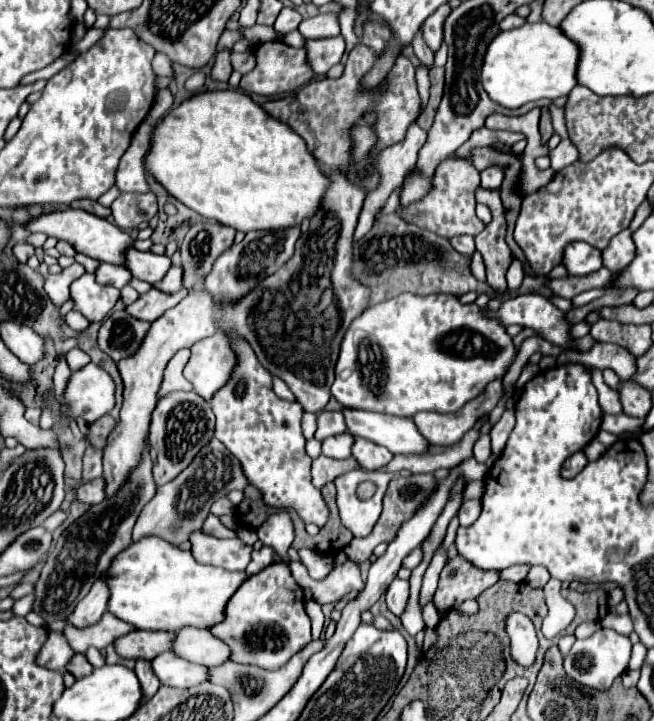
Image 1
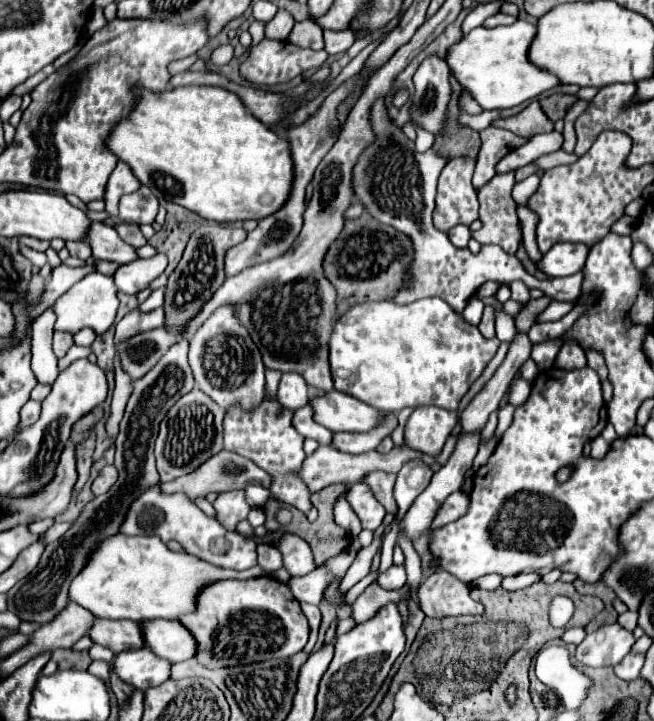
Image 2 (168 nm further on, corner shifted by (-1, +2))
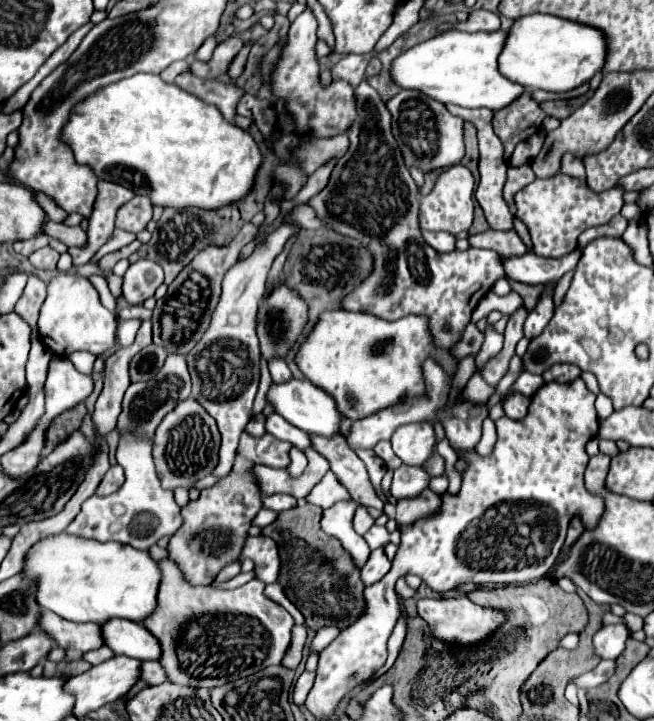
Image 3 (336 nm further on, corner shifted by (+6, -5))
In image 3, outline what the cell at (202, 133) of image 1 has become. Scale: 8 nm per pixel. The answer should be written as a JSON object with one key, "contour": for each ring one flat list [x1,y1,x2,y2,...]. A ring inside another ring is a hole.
{"contour":[[136,74,136,76,124,78,116,84,110,84,106,88,98,90,96,94,88,96,84,102,80,102,72,110,70,120,68,120,68,124,64,126,64,132,62,132,62,140,72,148,74,156,76,156,76,162,90,166,100,180,116,182,116,184,132,190,134,194,148,196,154,206,176,208,176,210,182,210,182,208,188,208,188,206,200,206,202,210,220,210,220,206,232,206,232,204,244,200,246,196,250,196,250,192,254,188,254,182,256,182,256,174,262,166,262,152,260,152,258,144,254,142,254,138,246,130,238,128,236,124,226,122,224,116,220,114,220,110,216,110,216,106,208,106,206,102,198,102,196,96,180,90,176,84,162,82,160,76,156,76,156,74]]}

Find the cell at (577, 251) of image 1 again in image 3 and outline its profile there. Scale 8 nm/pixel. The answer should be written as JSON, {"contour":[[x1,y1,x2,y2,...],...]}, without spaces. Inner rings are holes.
{"contour":[[580,250,566,254,564,258,542,258,534,252,526,252,520,258,502,258,506,278,524,284,550,284,558,282,566,272,574,270,580,258]]}

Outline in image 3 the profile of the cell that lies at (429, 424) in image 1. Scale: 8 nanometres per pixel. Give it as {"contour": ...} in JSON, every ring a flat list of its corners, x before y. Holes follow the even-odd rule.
{"contour":[[412,422,400,426,392,436,396,456,410,466,422,466,436,448,436,434,430,422]]}

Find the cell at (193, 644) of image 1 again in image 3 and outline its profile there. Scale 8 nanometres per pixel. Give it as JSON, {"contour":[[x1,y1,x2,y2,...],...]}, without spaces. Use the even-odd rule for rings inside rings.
{"contour":[[112,618,102,624,102,632,106,646,112,648,114,654,136,660,160,660,160,642,156,642,156,636,138,622]]}

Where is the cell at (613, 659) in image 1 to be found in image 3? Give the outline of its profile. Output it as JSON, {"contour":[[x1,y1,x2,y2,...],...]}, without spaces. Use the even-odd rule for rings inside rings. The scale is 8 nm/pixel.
{"contour":[[624,624,602,626,594,634,594,656,602,660,606,658,616,660,626,648,626,640,628,640,628,630,624,628]]}

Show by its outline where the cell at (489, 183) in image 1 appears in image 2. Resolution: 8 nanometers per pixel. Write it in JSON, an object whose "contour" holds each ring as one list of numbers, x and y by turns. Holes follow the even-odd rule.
{"contour":[[557,131,533,135,523,147,511,151,511,155,505,155,505,157,499,161,497,173,507,173,507,171,513,171,513,169,525,167,527,163,535,161,537,157,561,149,561,143,563,143,563,135,557,133]]}

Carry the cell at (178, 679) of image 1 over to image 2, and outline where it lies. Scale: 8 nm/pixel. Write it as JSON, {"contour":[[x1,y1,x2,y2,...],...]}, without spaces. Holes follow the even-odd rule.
{"contour":[[143,647,137,651,117,653,115,659,111,661,111,667,113,667,113,673,117,673,117,677,123,683,129,683,135,689,145,691,169,679,171,663,167,663,165,659,159,659,151,649]]}

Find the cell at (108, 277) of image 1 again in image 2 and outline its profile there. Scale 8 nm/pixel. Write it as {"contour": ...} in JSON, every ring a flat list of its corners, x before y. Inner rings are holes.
{"contour":[[157,253,149,259,135,259,127,265,121,265,119,271,113,275,113,281,119,291,125,295,137,295,139,291,147,289,153,279,157,279,167,267,167,257]]}

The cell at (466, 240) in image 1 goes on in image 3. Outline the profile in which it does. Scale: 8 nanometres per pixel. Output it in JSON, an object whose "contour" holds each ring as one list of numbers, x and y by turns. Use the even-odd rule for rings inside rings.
{"contour":[[422,232,424,240,438,252,452,252,456,250,456,236,448,232]]}

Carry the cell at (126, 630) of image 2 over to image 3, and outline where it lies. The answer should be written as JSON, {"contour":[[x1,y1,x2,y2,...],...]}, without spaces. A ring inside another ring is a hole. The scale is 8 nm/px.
{"contour":[[42,610,40,628,46,630,56,640,56,644,66,650,70,648,76,652,88,652,104,646,102,628,100,624,94,624,94,622,78,624,78,622,64,620,58,614,52,614,50,610]]}

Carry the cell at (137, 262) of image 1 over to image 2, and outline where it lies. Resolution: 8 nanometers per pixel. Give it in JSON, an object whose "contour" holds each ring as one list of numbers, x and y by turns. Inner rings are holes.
{"contour":[[91,223,85,241,93,249,95,259,105,259,105,261,117,261,117,263,129,263,137,259,135,249,127,245,113,227,105,223]]}

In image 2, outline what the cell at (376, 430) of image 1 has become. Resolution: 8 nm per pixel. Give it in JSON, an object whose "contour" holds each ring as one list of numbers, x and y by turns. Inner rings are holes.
{"contour":[[335,389,323,397,311,399,309,405,313,409,313,419,333,433,369,431,379,423,381,415,373,407,367,407,363,401]]}

